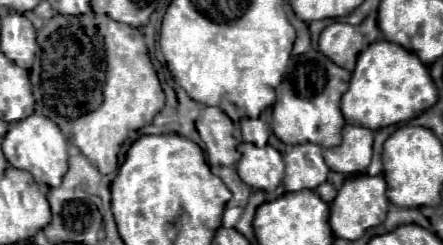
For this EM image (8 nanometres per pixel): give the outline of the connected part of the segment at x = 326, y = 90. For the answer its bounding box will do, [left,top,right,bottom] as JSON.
[272,50,350,148]

